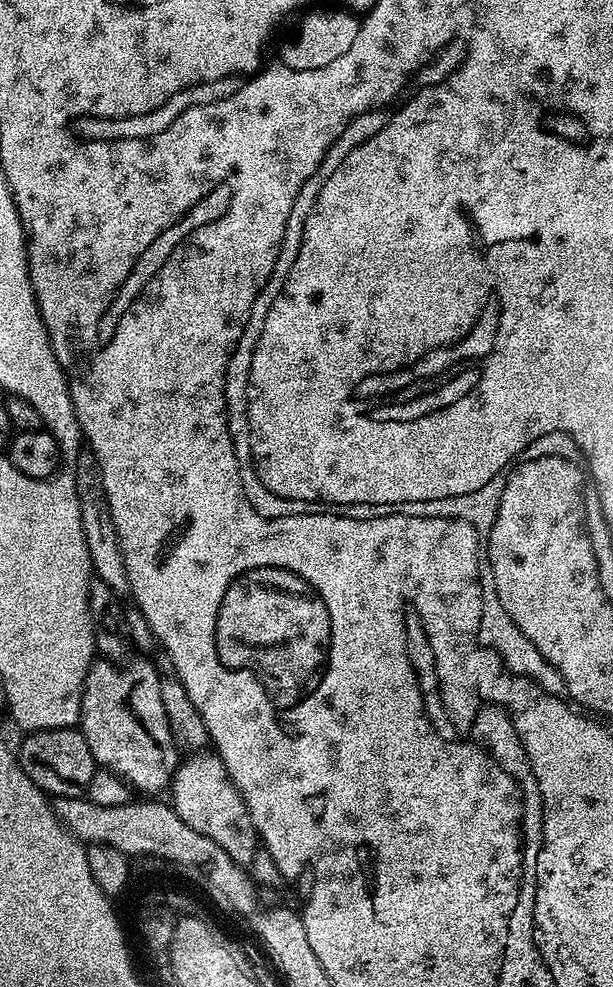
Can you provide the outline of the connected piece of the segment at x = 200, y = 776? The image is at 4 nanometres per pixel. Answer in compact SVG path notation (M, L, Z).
M192 754L179 761L170 785L170 807L176 811L178 818L206 834L206 838L218 842L234 862L245 866L251 865L254 854L258 851L256 827L248 813L242 794L234 786L226 766L215 754Z

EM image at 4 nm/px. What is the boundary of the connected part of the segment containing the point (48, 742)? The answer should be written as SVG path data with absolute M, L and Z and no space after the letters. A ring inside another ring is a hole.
M79 727L30 732L23 738L25 740L18 747L20 765L45 794L52 798L85 795L90 778L94 778L98 765L90 754L90 746L86 746L86 738Z

